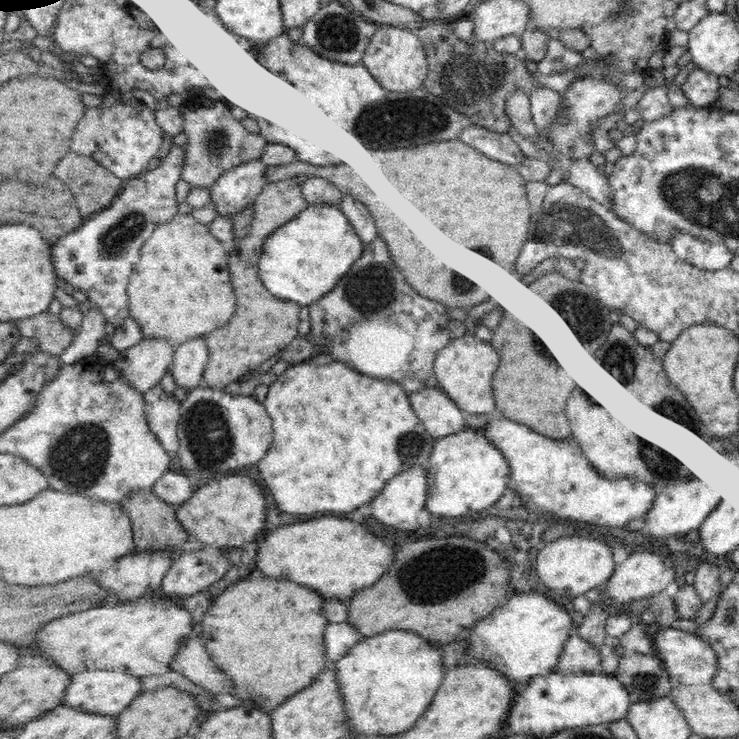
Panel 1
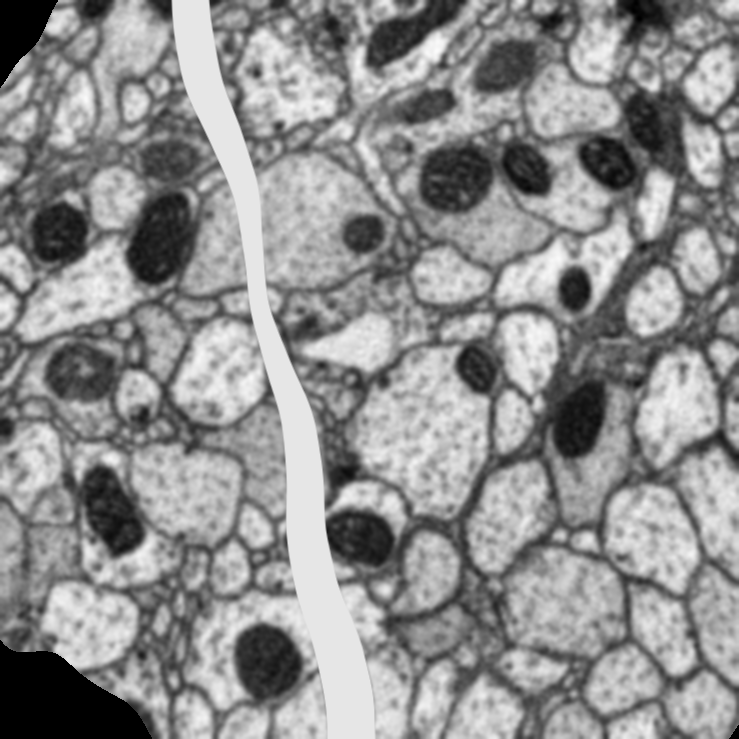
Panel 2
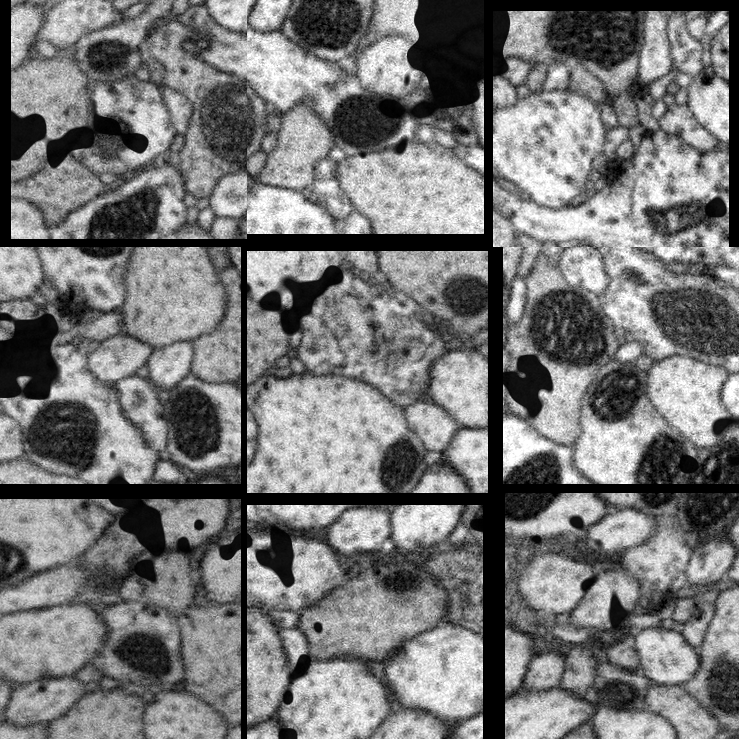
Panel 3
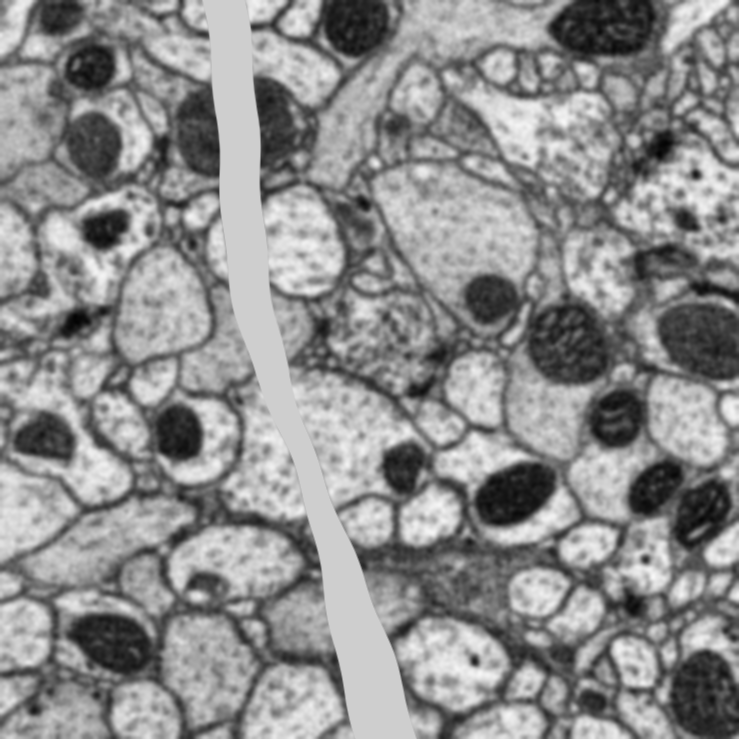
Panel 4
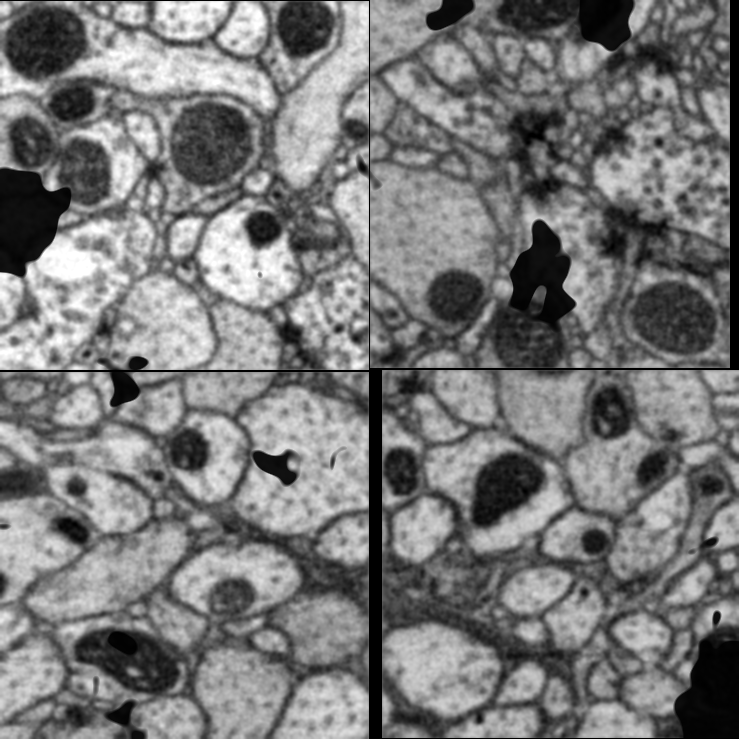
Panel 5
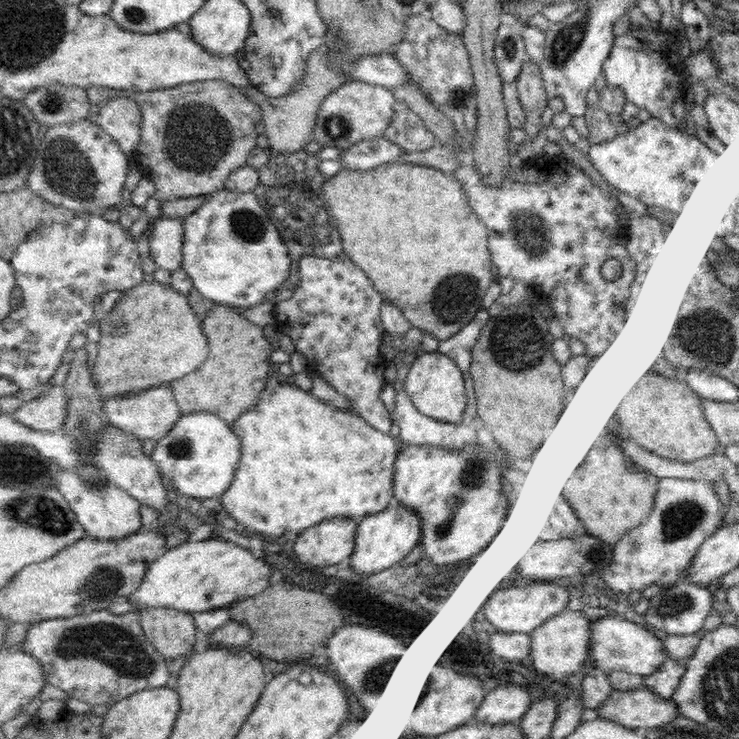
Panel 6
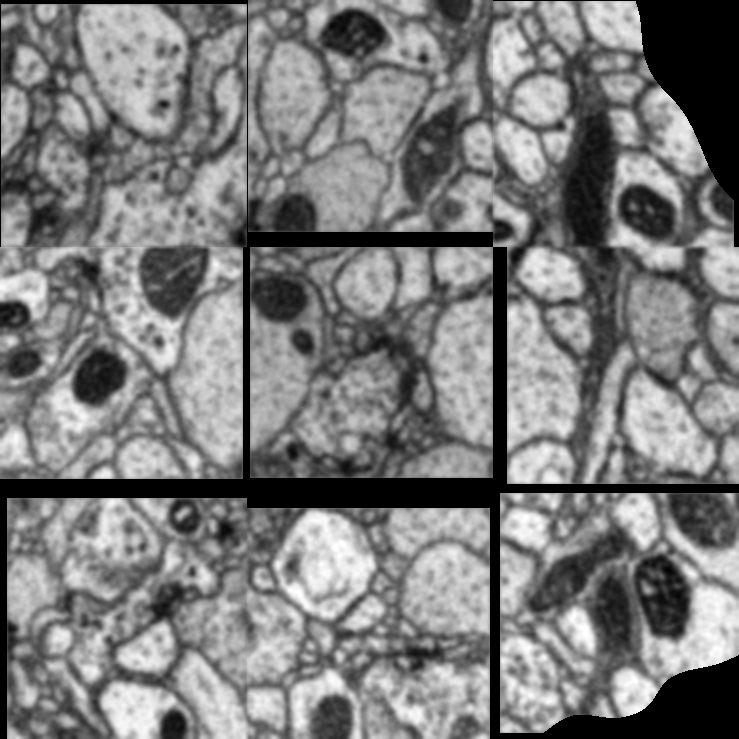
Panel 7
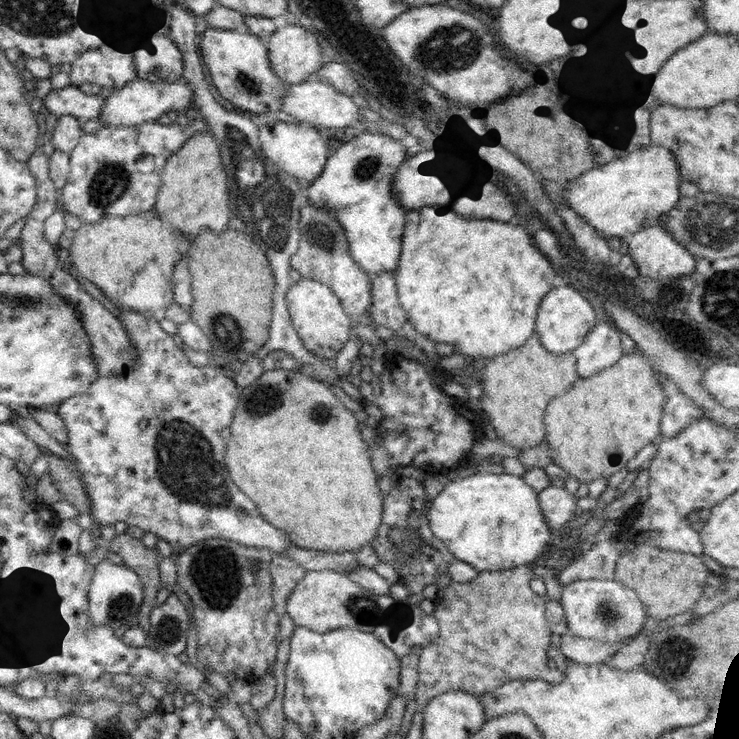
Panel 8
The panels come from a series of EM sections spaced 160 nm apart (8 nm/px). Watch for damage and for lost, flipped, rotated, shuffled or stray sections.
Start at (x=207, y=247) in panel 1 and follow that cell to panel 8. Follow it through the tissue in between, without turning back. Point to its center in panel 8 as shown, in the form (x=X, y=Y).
(x=592, y=430)

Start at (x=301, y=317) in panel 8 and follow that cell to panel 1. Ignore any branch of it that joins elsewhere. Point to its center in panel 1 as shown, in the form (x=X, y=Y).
(x=465, y=371)

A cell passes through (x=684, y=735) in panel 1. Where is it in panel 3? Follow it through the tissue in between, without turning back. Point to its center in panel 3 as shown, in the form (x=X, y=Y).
(x=639, y=738)

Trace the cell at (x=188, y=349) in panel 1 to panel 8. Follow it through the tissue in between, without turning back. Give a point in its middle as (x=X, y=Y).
(x=601, y=346)

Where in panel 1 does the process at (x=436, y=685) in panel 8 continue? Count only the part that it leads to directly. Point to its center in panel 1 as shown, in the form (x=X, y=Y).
(x=218, y=142)

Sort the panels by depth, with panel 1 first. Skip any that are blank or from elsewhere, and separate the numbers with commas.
1, 2, 3, 4, 5, 6, 7, 8

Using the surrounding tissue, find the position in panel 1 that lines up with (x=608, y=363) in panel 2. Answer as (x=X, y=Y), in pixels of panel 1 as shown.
(x=490, y=565)

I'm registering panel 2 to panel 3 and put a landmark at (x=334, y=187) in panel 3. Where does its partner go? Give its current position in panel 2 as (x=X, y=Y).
(x=201, y=311)

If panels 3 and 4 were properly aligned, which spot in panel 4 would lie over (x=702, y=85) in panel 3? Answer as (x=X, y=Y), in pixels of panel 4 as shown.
(x=730, y=87)

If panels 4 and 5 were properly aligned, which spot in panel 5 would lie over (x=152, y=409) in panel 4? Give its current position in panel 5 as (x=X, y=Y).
(x=168, y=425)

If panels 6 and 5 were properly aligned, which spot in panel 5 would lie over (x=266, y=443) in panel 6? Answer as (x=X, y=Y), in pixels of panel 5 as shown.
(x=268, y=447)

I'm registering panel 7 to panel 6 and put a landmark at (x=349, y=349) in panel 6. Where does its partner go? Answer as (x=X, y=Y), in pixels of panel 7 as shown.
(x=364, y=378)

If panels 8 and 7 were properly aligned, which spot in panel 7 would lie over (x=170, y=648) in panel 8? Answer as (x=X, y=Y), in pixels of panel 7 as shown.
(x=24, y=384)

